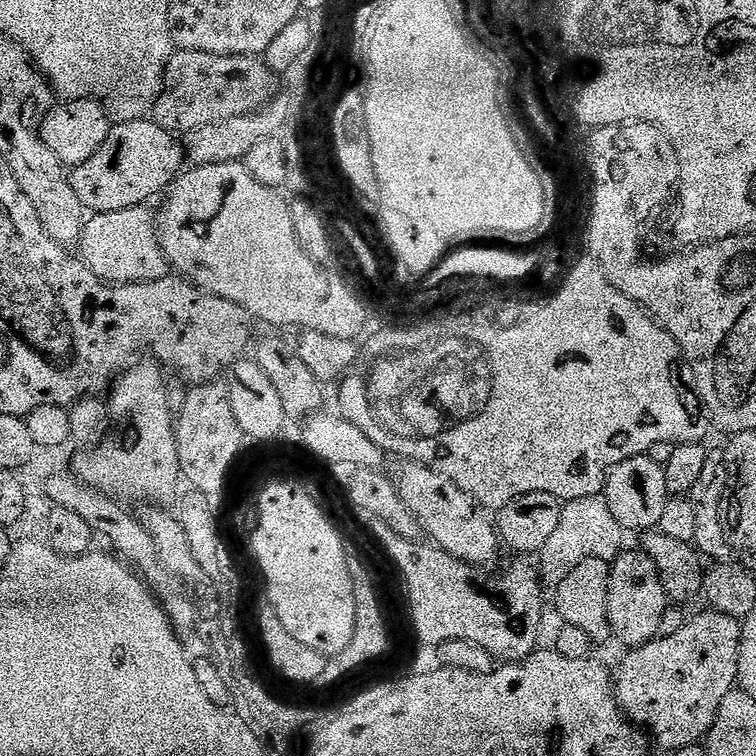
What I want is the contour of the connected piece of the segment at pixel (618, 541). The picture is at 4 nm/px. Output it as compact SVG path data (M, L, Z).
M603 494L591 496L590 498L578 498L569 500L564 504L562 518L554 534L542 546L538 554L538 575L545 585L555 586L571 574L582 562L590 562L590 558L614 561L618 559L621 552L625 551L626 533L622 526L618 526L614 514L610 510L610 502L606 502Z

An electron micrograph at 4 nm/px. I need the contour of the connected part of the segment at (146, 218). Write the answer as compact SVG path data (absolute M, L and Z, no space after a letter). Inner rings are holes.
M141 206L117 212L98 212L84 221L78 241L79 259L105 284L145 284L169 275L170 265L160 245L158 216Z

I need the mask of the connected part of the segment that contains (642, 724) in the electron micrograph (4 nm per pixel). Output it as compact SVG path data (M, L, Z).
M707 611L693 620L685 619L678 634L664 634L640 648L625 651L620 669L614 672L620 709L664 752L678 754L683 748L700 744L714 726L722 698L738 684L741 621Z

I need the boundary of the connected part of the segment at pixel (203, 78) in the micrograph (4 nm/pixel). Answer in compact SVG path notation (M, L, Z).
M177 51L168 64L164 88L150 116L158 126L173 134L187 134L235 116L251 116L273 99L272 80L274 74L267 64L254 56Z

